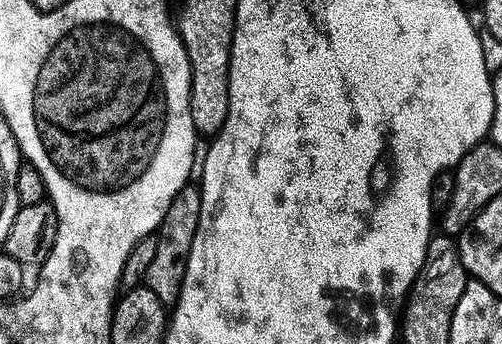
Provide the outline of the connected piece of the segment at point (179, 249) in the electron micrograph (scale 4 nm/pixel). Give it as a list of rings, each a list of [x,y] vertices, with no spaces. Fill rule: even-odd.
[[[188,186],[178,195],[176,202],[172,202],[165,222],[156,233],[158,245],[154,248],[154,257],[150,260],[150,269],[146,272],[145,283],[167,306],[177,305],[178,298],[182,295],[182,286],[188,275],[188,261],[195,251],[196,241],[204,224],[202,212],[204,213],[204,205],[201,187]],[[198,227],[200,227],[199,232]]]

